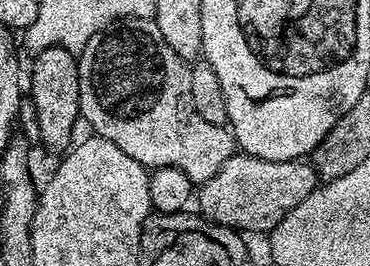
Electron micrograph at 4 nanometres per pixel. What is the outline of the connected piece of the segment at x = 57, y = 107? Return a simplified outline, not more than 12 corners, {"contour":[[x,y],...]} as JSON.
{"contour":[[65,47],[34,54],[39,137],[71,148],[80,124],[79,62]]}

